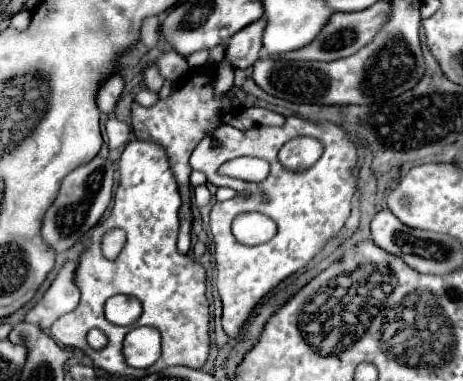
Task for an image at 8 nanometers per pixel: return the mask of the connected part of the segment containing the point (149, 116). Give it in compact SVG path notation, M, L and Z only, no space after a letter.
M190 68L184 76L184 82L180 82L176 86L176 90L164 98L164 100L158 100L152 108L144 108L140 106L138 102L132 104L132 130L136 134L136 138L140 140L152 140L152 142L158 142L166 148L168 152L168 158L170 158L170 168L176 176L176 182L178 182L178 188L180 188L180 194L182 194L182 208L180 208L180 236L178 236L178 250L182 254L186 254L190 250L190 228L192 228L192 210L190 210L190 164L188 164L188 158L192 154L192 150L196 148L196 144L210 136L212 130L216 130L220 124L222 124L222 118L226 114L232 112L232 100L228 96L216 96L214 94L214 72L210 72L210 68Z

